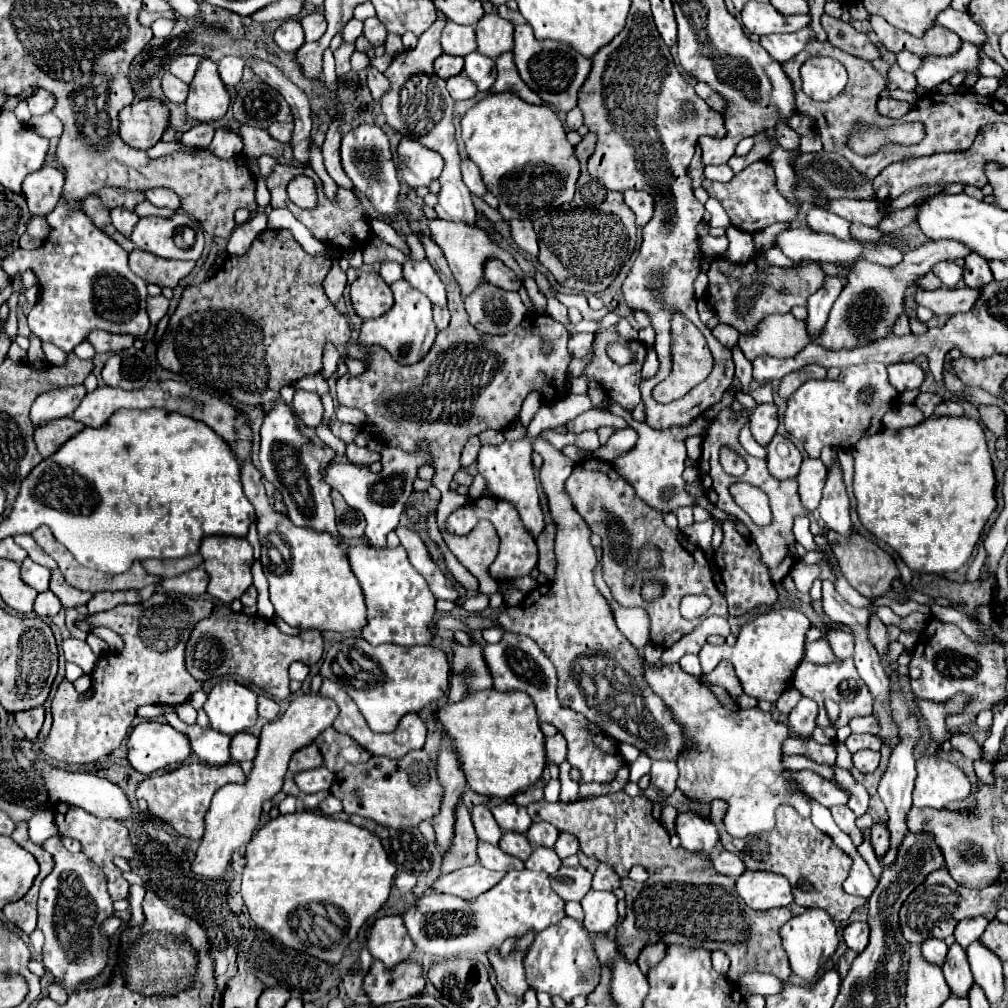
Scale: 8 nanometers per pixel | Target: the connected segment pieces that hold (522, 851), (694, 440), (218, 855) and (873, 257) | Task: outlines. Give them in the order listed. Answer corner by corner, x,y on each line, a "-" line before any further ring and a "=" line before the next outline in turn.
506,832
498,844
504,852
520,858
522,862
528,860
528,856
532,854
532,846
528,842
528,838
524,834
518,834
518,832
=
692,436
687,438
685,441
685,446
687,447
687,456
692,461
699,460
701,456
701,436
=
310,692
310,694
296,696
290,702
288,710
278,720
268,722
262,728
258,754
254,758
254,768
246,778
246,782
242,786
226,784
212,798
212,806
208,810
208,820
206,820
206,832
198,846
196,858
190,864
190,870
194,874
210,880
218,880
226,876
226,868
232,862
232,854
252,840
252,834
262,814
262,802
270,800
276,792
280,792
280,784
288,772
288,760
292,752
312,744
324,730
332,728
336,716
338,716
338,706
332,698
=
866,242
862,246
864,246
864,260
870,260
870,262
876,262
882,266
896,266
902,260
902,252
888,244

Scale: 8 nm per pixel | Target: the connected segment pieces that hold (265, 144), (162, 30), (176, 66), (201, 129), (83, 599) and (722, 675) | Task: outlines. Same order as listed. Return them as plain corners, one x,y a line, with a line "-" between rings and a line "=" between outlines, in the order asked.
240,124
240,136
244,142
244,152
248,152
248,158
258,158
262,154
270,154
276,158
286,158
288,162
294,160
292,146
274,140
268,134
268,130
258,130
258,128
=
158,18
156,22
152,22
152,32
154,32
154,36
156,38
166,38
166,36
170,36
170,32
172,32
172,28
174,28
174,24
176,24
176,20
168,20
168,18
=
198,54
180,56
176,62
172,62
170,72
172,72
174,76
178,76
180,80
184,80
186,84
190,84
192,78
194,78
196,68
198,68
198,64
200,64
200,60
204,60
204,56
198,56
=
198,124
194,128
190,128
188,132
184,132
180,136
180,142
184,146
208,146
216,134
218,126
216,124
=
54,570
52,572
52,580
50,580
50,590
60,598
62,606
64,608
76,608
76,606
82,606
82,604
88,604
88,600
92,598
90,592
82,592
74,586
70,586
62,572
60,570
=
722,660
710,674
706,674
708,682
712,684
718,684
718,686
724,686
726,692
734,698
734,700
740,700
740,706
744,708
752,708
756,706
756,698
750,698
748,694
744,694
744,690
740,688
740,680
736,680
736,672
732,668
732,664
728,660

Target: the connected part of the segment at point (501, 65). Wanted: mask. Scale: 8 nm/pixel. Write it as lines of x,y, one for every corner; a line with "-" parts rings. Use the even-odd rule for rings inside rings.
504,52
502,56
498,56
496,70
498,70
498,76
492,86
494,92
514,92
516,96
520,96
530,104
542,104
542,100
520,80
512,52

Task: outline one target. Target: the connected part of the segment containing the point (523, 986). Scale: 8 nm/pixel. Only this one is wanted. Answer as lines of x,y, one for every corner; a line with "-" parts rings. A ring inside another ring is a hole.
498,950
492,952
492,956
488,956
494,972
496,972
496,980
498,984
512,996
516,998
524,998
524,994
528,992
528,984
526,984
526,976
524,976
524,968
522,968
522,954
508,954
506,958
498,956

